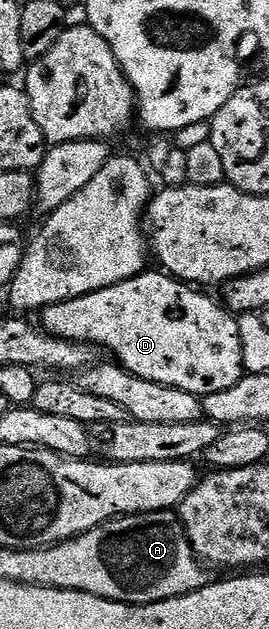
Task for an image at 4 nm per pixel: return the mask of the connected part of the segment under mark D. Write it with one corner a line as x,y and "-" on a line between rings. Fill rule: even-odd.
142,272
111,288
45,307
39,314
44,333
61,338
64,342
80,342
90,348
102,346
110,350
117,357
114,359
135,376
198,396
223,392
245,377
237,318
218,299
217,303
215,299
208,298
205,295
208,293
171,278
164,272
149,273

